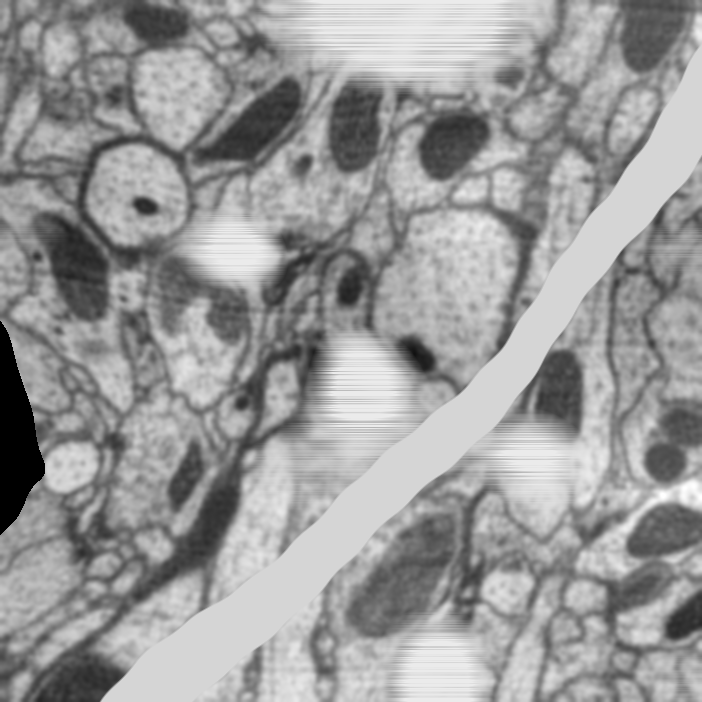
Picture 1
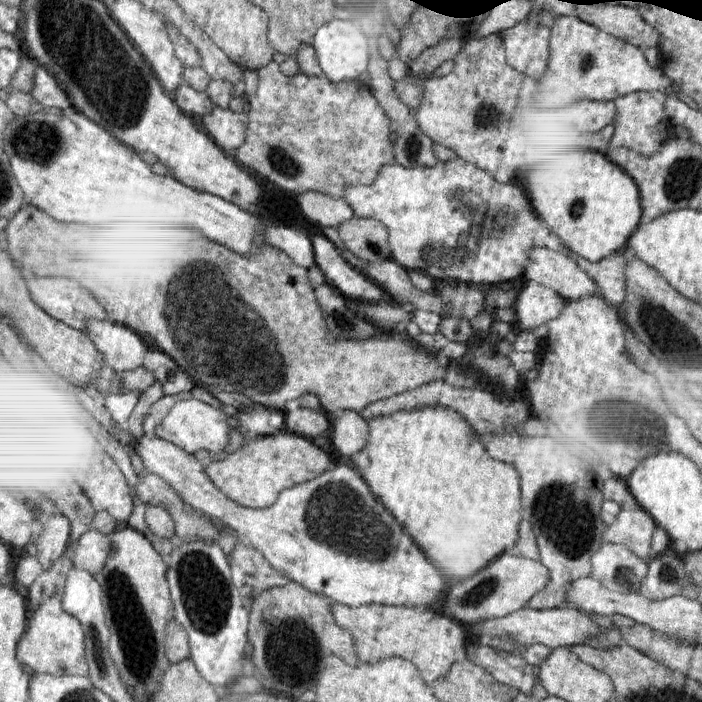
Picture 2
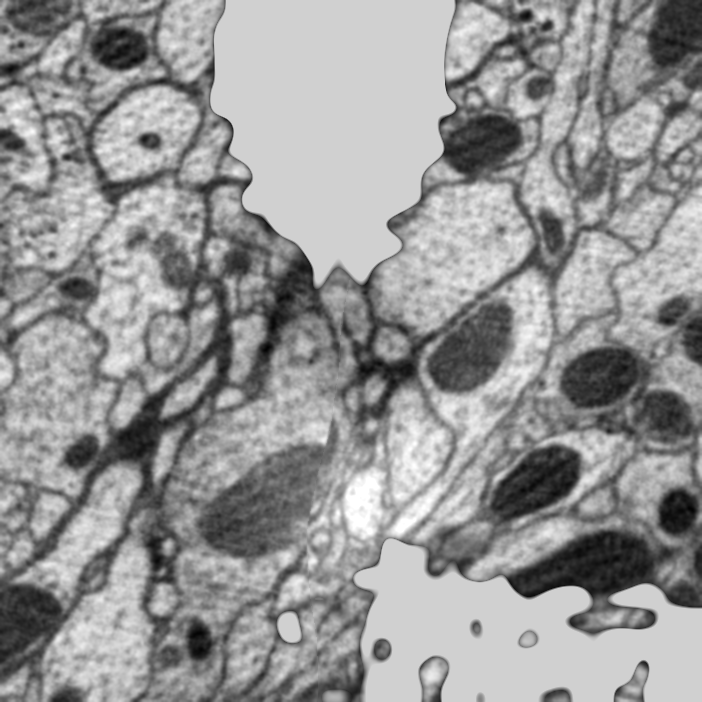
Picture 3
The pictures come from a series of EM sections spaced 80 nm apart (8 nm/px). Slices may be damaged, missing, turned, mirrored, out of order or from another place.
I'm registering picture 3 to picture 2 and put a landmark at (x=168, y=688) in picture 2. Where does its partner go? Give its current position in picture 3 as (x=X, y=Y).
(x=636, y=519)

